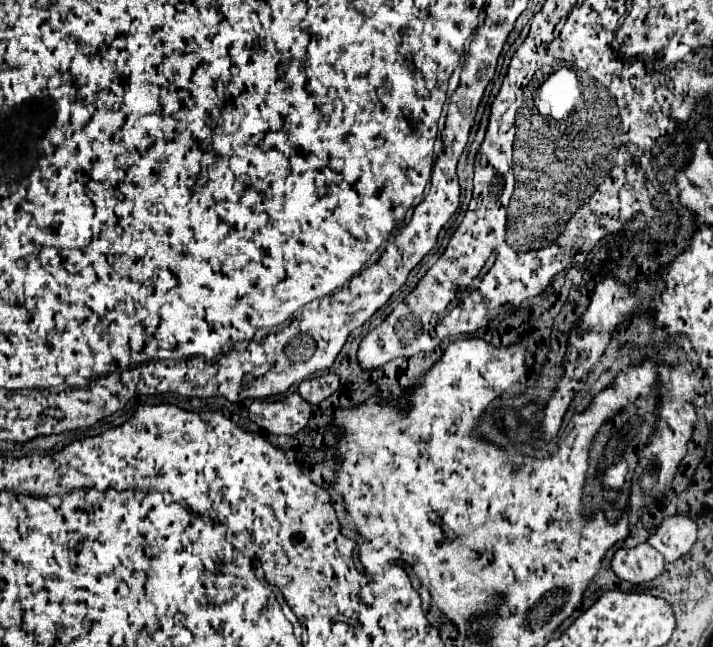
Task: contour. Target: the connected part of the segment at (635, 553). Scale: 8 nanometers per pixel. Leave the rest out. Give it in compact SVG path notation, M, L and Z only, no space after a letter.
M648 542L636 548L618 548L612 556L612 570L618 578L640 584L656 578L664 570L664 558Z

